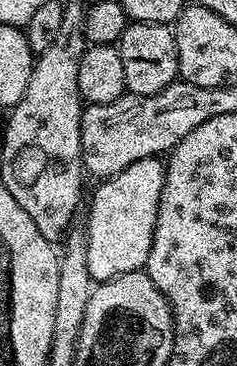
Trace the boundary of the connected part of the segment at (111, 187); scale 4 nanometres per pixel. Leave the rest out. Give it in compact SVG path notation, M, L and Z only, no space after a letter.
M152 156L132 163L132 167L124 167L115 177L97 182L98 190L90 201L90 214L84 226L88 271L96 283L145 270L148 251L152 251L156 211L160 207L165 178L165 164Z

